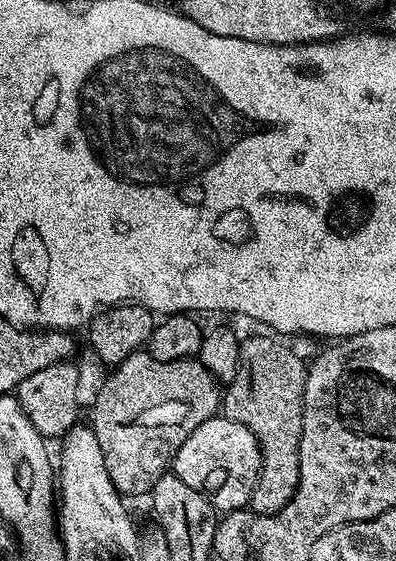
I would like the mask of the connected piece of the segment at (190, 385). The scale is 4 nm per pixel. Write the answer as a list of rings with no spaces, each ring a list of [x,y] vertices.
[[[139,350],[124,358],[124,362],[117,364],[111,372],[114,373],[103,382],[94,400],[92,427],[100,442],[104,466],[108,470],[108,478],[112,478],[112,486],[116,486],[116,490],[126,498],[142,496],[145,492],[147,495],[153,493],[160,477],[167,475],[176,450],[184,446],[184,438],[188,438],[200,422],[208,422],[208,418],[219,415],[224,392],[218,379],[197,358],[156,362],[149,351]]]

